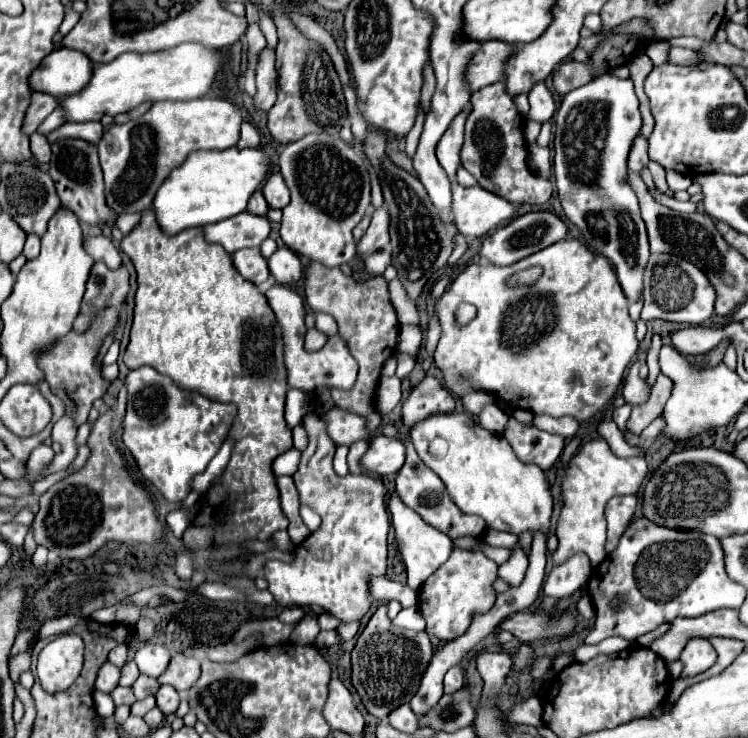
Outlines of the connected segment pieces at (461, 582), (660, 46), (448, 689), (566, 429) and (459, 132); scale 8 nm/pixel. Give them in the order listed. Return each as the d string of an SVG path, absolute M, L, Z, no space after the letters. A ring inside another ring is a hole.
M479 546L471 550L453 548L449 560L431 574L419 590L419 610L427 622L427 634L439 640L455 640L463 636L475 614L485 614L493 606L497 594L491 584L497 578L497 564L489 560Z
M653 42L647 46L647 56L653 60L653 64L665 64L669 62L669 42Z
M453 666L445 674L445 694L459 692L461 688L463 688L463 670L459 666Z
M533 414L533 424L537 424L537 428L541 428L541 430L547 430L551 434L561 434L565 438L573 438L579 428L579 422L573 420L571 416L551 418L545 414Z
M471 106L463 108L463 112L459 112L453 120L453 124L449 124L449 128L445 130L445 136L441 136L439 144L437 144L437 158L439 164L445 168L445 172L449 174L449 178L455 178L455 170L459 166L459 150L463 144L463 128L465 128L465 120L471 112Z

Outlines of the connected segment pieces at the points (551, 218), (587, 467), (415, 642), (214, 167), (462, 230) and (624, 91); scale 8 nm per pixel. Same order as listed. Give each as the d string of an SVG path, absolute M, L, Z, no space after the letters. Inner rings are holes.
M537 210L537 212L527 212L523 216L517 216L515 220L511 220L509 224L497 228L491 236L487 236L483 240L483 248L479 252L481 258L499 264L499 266L509 266L515 264L559 240L563 240L567 236L567 224L553 212L549 210Z
M603 438L589 440L581 446L581 450L571 458L569 466L565 468L563 476L559 478L563 508L557 520L555 534L559 538L559 546L553 552L553 562L561 564L569 556L577 552L585 552L591 560L591 566L597 568L601 560L605 560L605 514L603 508L611 496L623 494L637 494L639 486L647 478L647 462L643 456L619 458L611 452L609 444Z
M379 606L361 636L357 638L357 644L351 652L351 664L353 674L351 682L361 696L361 702L365 710L383 720L393 712L393 708L399 708L401 704L407 704L415 692L419 690L421 678L433 658L433 644L425 632L415 632L407 628L399 628L391 622L387 616L387 606Z
M261 148L197 150L183 164L173 168L157 190L153 210L161 230L173 236L185 228L221 222L245 210L249 196L269 174L269 158Z
M453 184L451 192L453 226L463 236L485 236L515 214L515 206L511 202L483 190L481 186L465 188Z
M613 74L599 76L585 86L575 88L565 94L561 106L555 112L555 182L559 190L559 200L565 210L565 216L583 232L583 238L589 248L603 254L617 272L619 284L625 296L635 302L643 290L643 268L649 260L649 242L647 230L639 216L639 204L633 188L629 188L627 180L627 158L629 148L633 146L635 136L641 132L641 114L639 102L633 90L633 80L621 80Z

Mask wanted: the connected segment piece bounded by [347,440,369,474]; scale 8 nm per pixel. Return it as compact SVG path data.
M353 442L351 446L349 446L349 456L347 456L347 462L349 462L349 470L351 470L351 474L361 474L363 470L359 468L359 458L361 458L361 454L365 454L365 450L367 450L367 442Z

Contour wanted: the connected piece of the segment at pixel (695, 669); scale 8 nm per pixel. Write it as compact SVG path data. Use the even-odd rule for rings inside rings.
M691 638L685 646L685 650L681 652L679 660L683 662L683 672L679 678L691 678L691 676L705 672L707 668L711 668L715 664L715 652L713 652L709 640Z

